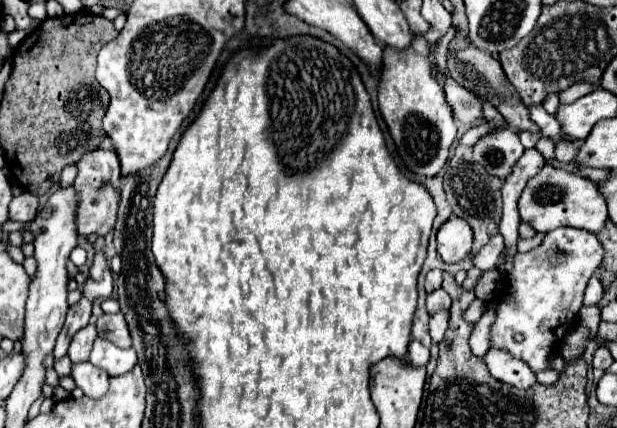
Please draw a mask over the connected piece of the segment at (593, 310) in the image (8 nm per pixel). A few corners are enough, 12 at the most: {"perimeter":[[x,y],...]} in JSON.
{"perimeter":[[584,306],[578,314],[580,324],[588,324],[596,334],[600,324],[600,308]]}

